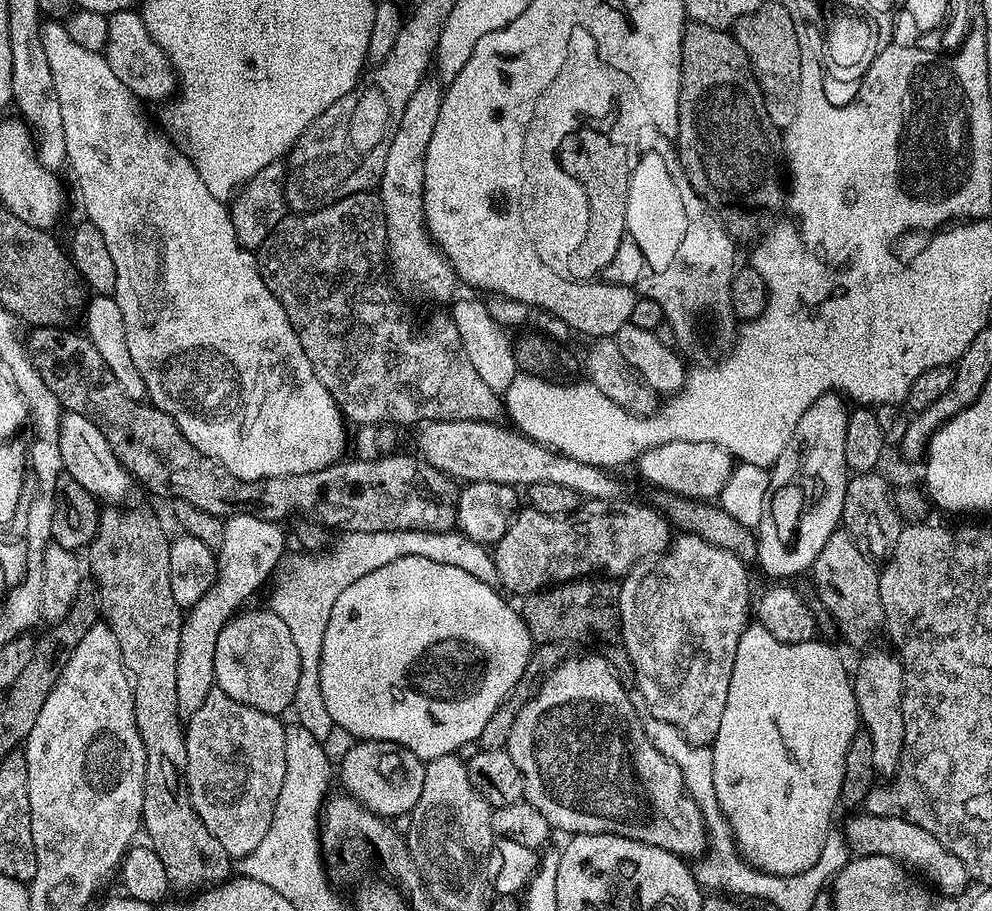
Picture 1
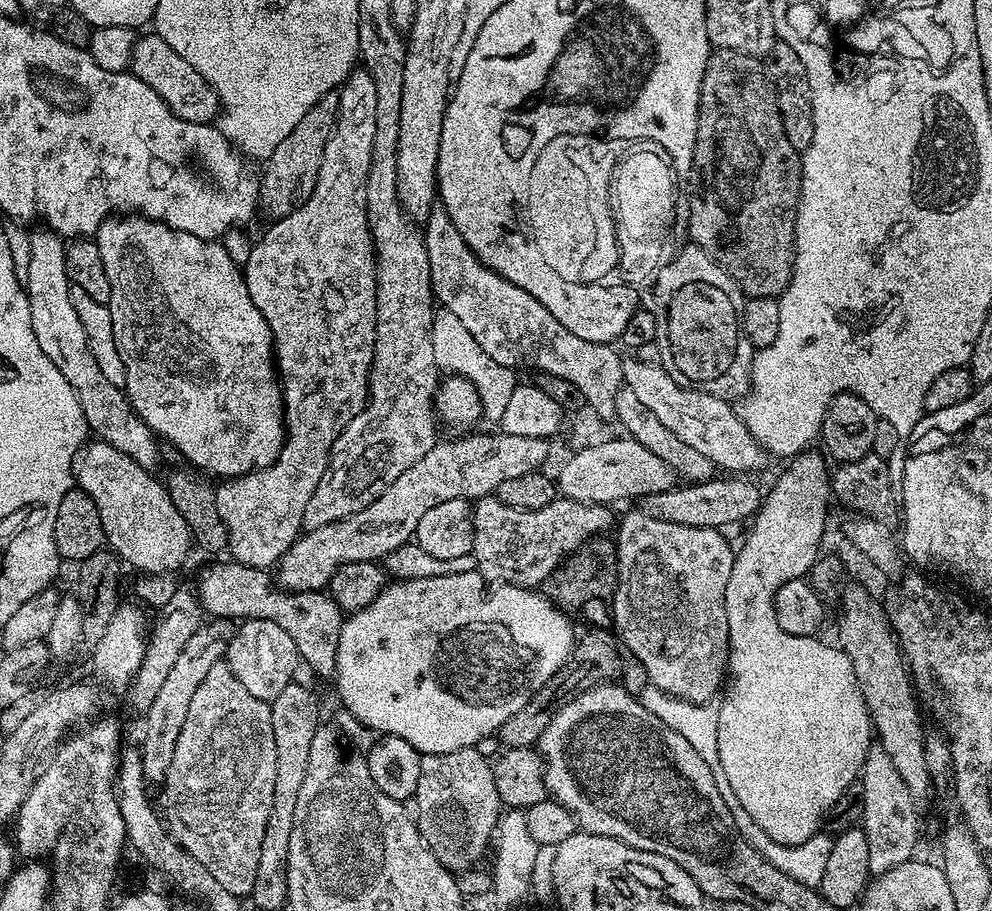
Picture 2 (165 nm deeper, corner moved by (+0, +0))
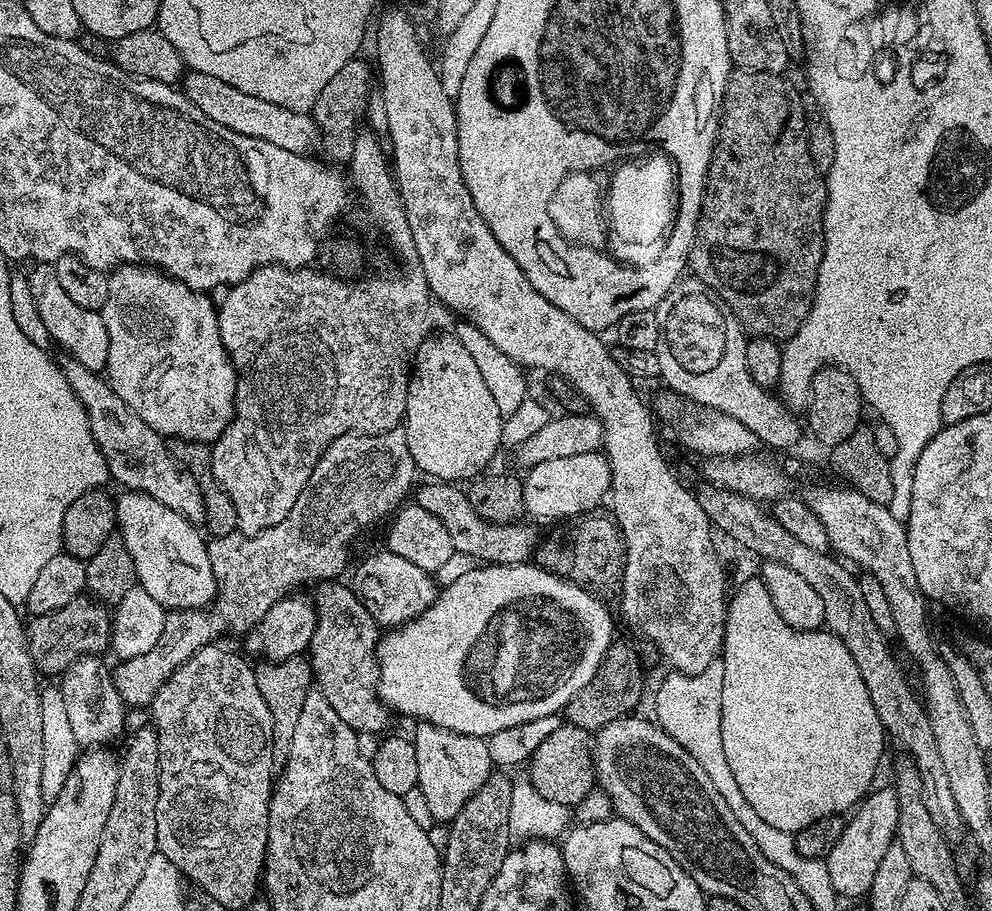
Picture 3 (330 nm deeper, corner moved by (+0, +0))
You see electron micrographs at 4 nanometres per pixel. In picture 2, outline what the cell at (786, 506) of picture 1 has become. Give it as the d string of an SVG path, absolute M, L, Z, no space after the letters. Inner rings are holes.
M805 450L798 456L787 461L788 469L776 480L772 489L767 489L760 508L751 521L748 533L744 536L740 548L735 549L730 570L730 582L726 582L726 626L728 627L728 670L726 673L726 687L722 692L722 699L718 704L718 762L722 762L722 774L726 774L726 782L730 782L730 790L738 797L738 802L774 838L774 842L782 844L801 844L806 842L817 832L821 831L824 815L842 798L851 784L857 783L861 768L866 762L866 754L874 746L874 729L872 720L868 717L868 707L862 698L862 690L858 686L858 678L854 678L854 666L844 649L835 643L823 644L816 636L799 636L786 634L782 626L778 626L778 618L774 614L774 598L778 590L786 582L807 577L811 573L812 565L818 559L821 551L820 539L824 536L824 527L828 524L828 500L833 499L830 483L830 468L824 465L825 457L819 451Z

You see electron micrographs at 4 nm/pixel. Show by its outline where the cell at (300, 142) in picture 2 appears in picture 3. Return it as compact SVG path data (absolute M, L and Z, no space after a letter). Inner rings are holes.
M363 58L346 62L346 66L342 66L342 70L338 70L338 74L330 78L330 82L326 82L322 94L318 94L318 102L314 102L310 113L316 119L320 131L322 152L329 156L329 161L337 160L332 162L340 166L347 165L348 159L354 154L354 142L358 131L356 123L359 120L361 123L362 117L368 111L368 94L374 88L374 72L370 64L369 68Z

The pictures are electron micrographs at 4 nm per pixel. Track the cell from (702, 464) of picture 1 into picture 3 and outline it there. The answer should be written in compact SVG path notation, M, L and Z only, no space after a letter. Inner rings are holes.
M603 451L571 455L539 462L529 467L522 476L525 494L525 513L540 520L563 522L590 510L592 504L609 495L612 470Z

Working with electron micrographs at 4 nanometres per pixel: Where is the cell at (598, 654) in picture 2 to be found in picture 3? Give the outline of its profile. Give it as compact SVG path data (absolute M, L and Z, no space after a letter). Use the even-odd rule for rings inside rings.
M617 639L608 648L604 661L598 666L594 678L574 694L566 709L567 723L595 734L618 718L635 713L644 696L644 668L640 665L640 656L636 648L626 641Z

